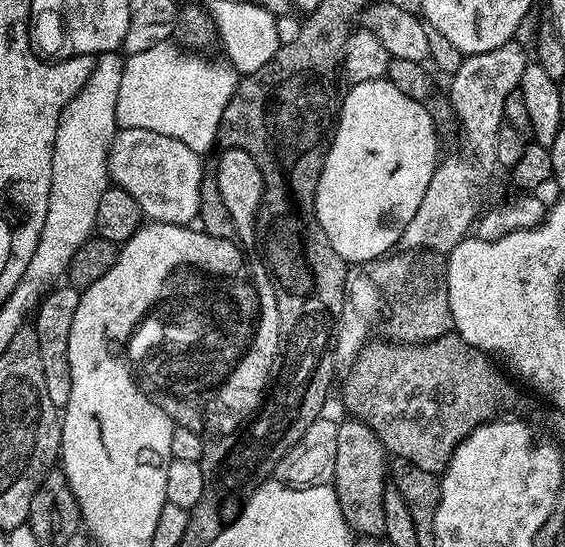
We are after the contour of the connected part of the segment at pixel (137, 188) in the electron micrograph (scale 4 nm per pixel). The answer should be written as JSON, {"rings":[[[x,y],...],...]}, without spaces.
{"rings":[[[121,128],[109,149],[109,174],[116,187],[127,190],[139,202],[142,213],[150,221],[189,226],[200,214],[201,160],[191,146],[167,138],[167,134]]]}

